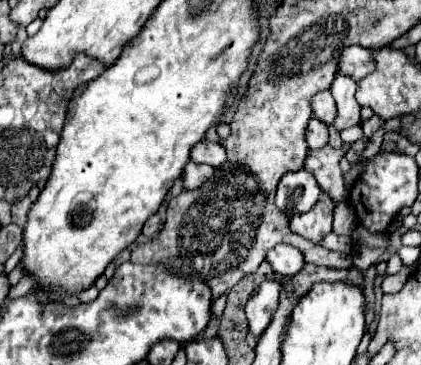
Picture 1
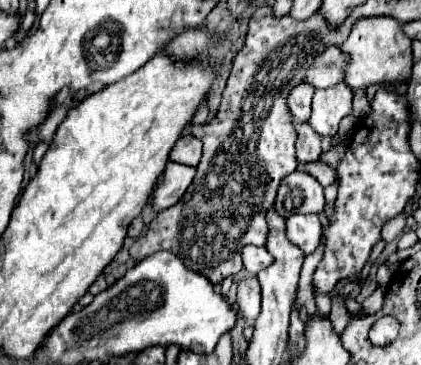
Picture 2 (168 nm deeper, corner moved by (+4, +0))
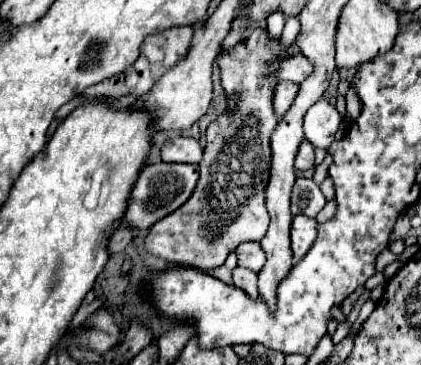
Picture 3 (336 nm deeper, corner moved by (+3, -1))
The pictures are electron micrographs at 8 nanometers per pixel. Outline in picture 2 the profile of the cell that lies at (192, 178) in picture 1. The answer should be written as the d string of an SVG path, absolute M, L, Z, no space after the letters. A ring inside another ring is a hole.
M170 162L164 170L162 184L158 184L152 194L154 208L164 210L164 208L174 206L182 198L182 194L188 190L192 180L194 180L194 168L190 168L186 164Z

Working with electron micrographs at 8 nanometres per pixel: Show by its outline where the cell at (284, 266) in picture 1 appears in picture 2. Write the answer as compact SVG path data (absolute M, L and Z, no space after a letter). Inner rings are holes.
M244 246L242 260L244 260L244 268L252 276L256 276L266 266L270 266L270 262L274 262L274 258L270 258L270 252L264 246Z

